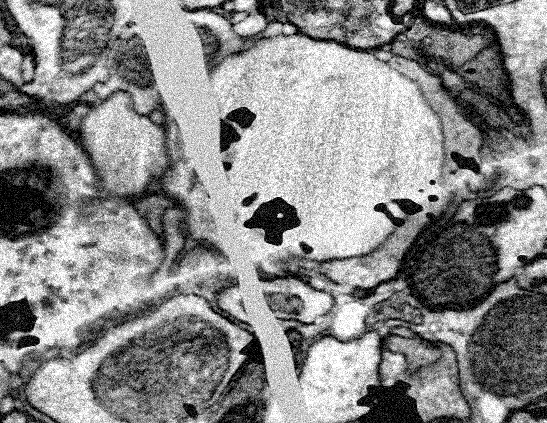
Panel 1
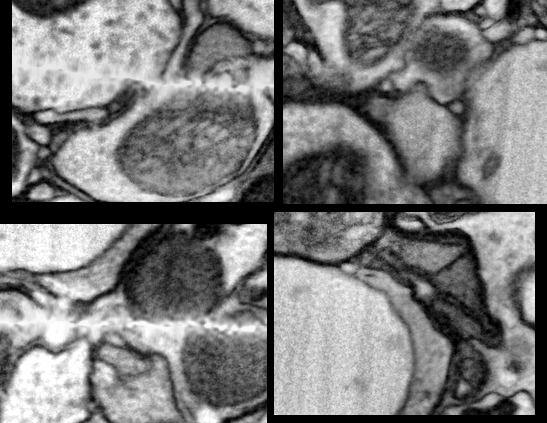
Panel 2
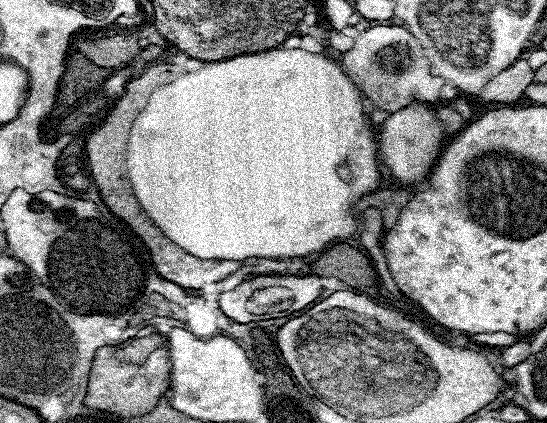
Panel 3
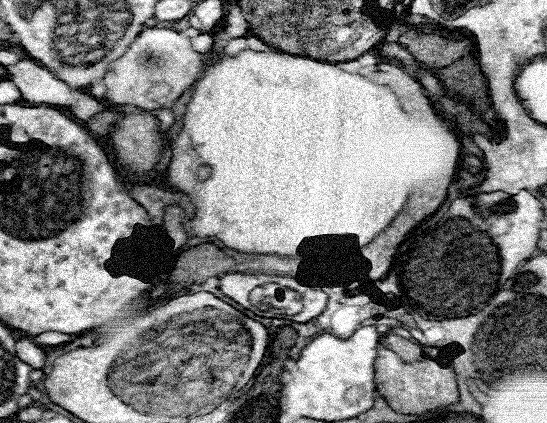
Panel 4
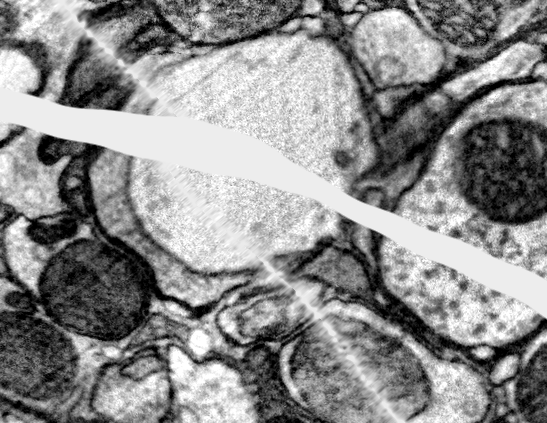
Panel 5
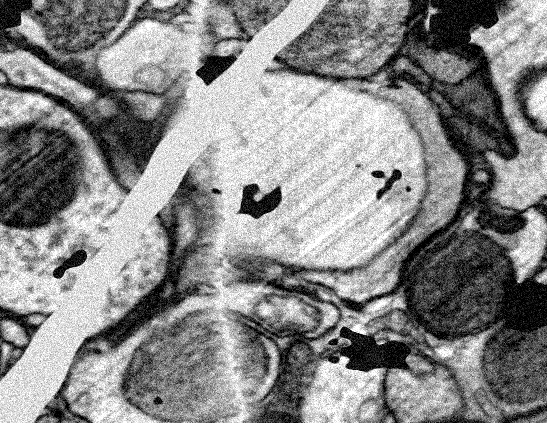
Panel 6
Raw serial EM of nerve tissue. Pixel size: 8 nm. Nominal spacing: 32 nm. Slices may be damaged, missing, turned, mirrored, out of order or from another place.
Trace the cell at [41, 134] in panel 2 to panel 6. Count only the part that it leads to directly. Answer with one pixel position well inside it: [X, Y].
[11, 331]

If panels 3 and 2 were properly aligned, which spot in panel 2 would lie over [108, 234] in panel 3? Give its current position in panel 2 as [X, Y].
[163, 246]

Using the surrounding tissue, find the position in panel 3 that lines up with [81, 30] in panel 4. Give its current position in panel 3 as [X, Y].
[465, 30]

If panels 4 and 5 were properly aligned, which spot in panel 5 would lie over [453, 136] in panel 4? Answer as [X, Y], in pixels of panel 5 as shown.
[91, 157]

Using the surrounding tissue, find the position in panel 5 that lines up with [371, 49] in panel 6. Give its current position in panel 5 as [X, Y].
[188, 16]

